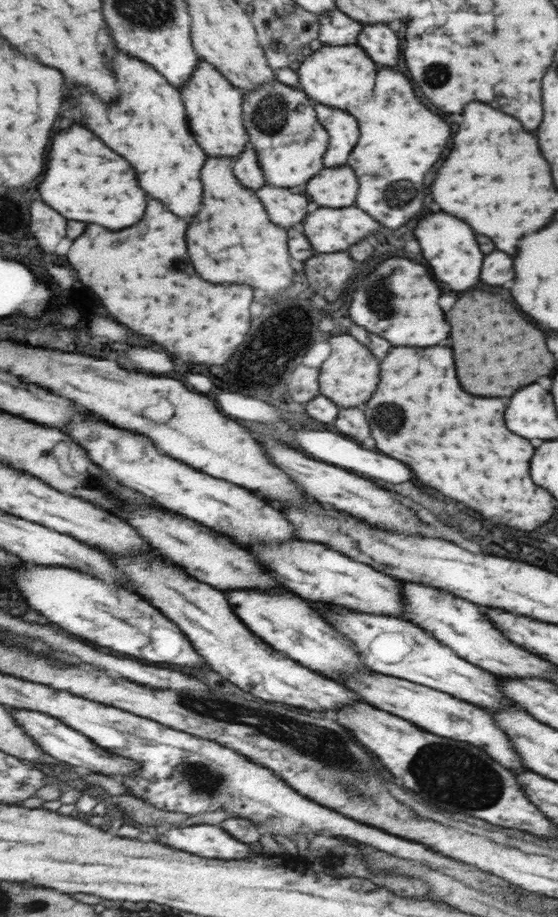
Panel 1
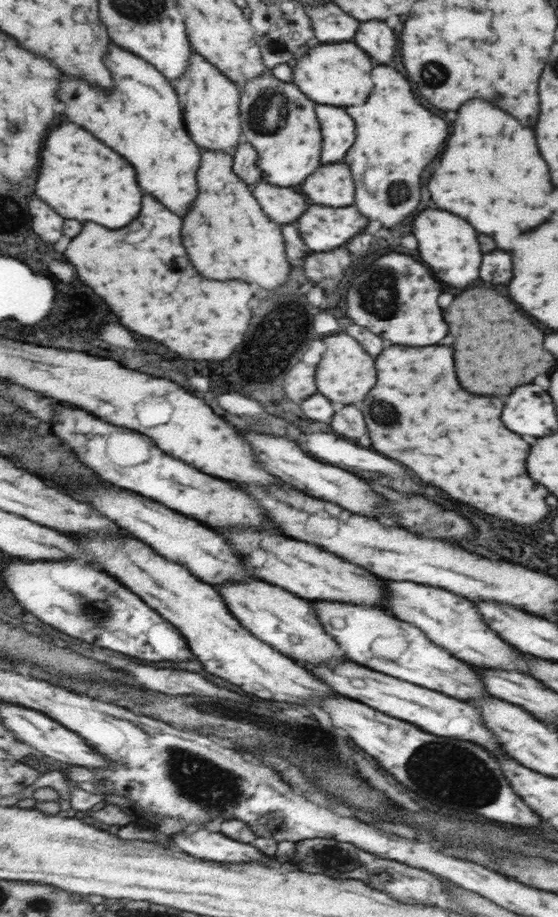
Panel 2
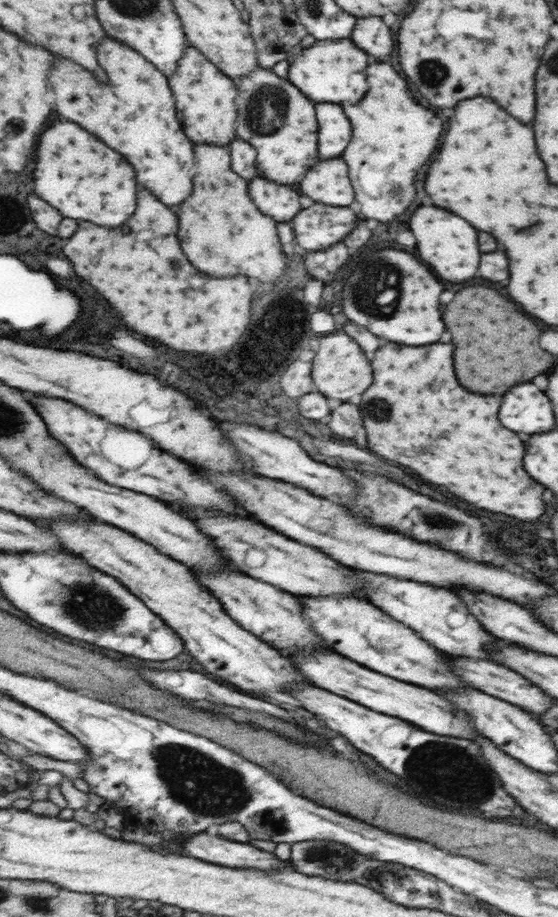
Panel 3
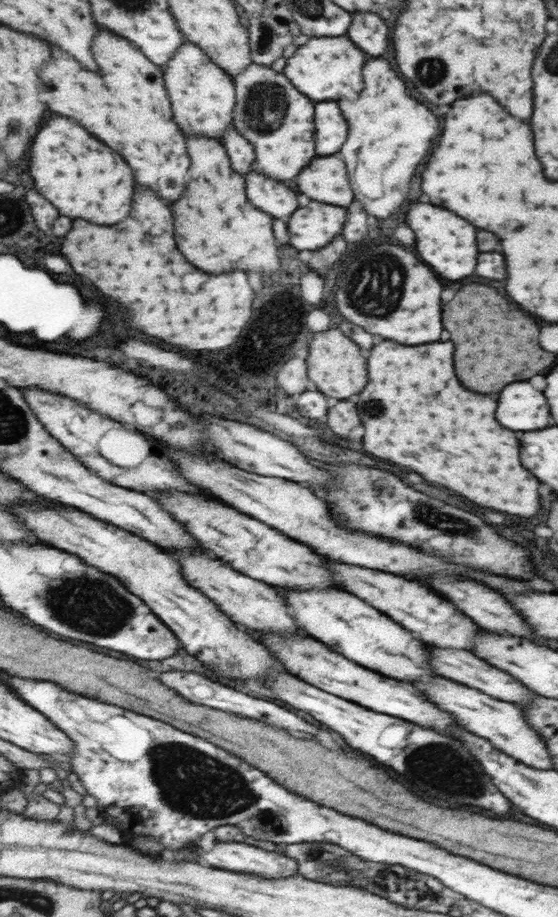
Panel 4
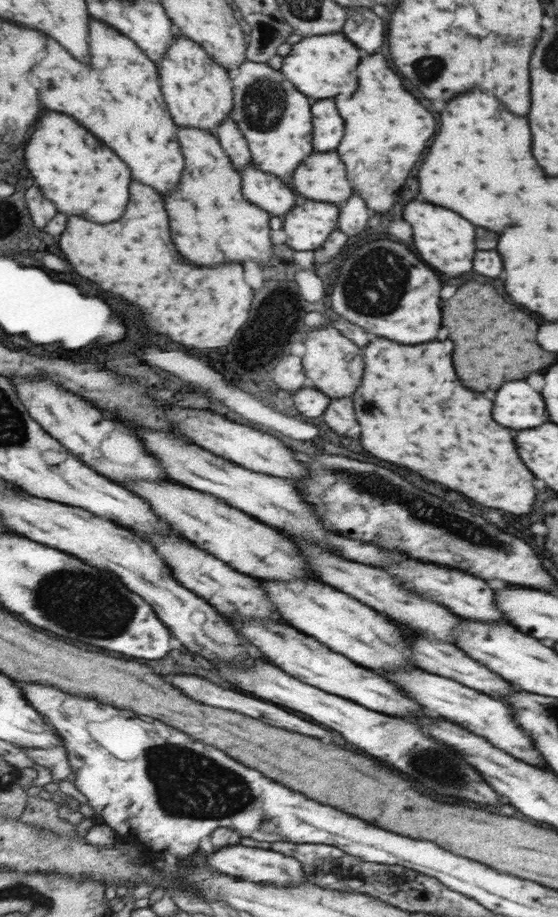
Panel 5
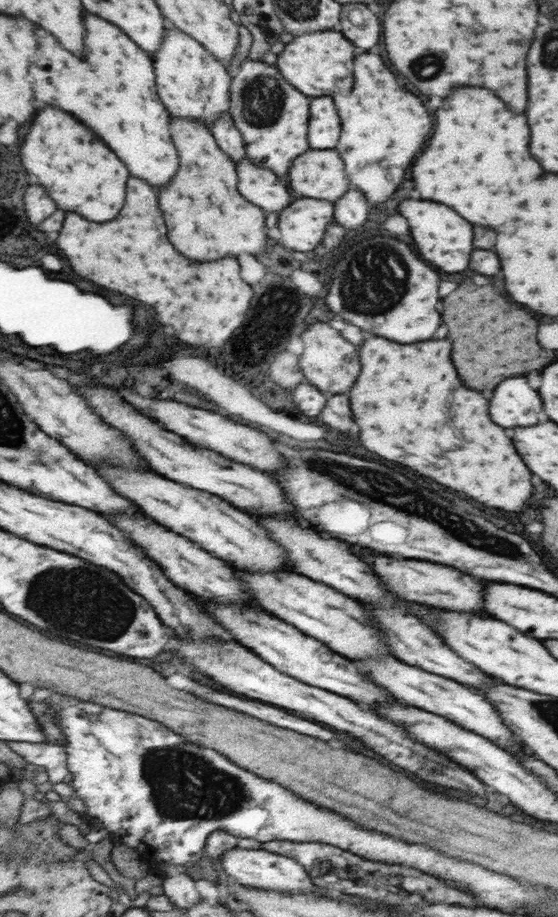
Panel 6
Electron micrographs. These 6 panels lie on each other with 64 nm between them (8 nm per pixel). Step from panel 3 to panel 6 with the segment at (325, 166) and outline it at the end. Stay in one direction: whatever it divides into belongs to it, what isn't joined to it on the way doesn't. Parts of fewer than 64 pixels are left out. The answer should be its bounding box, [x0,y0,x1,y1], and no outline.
[291,150,351,202]

